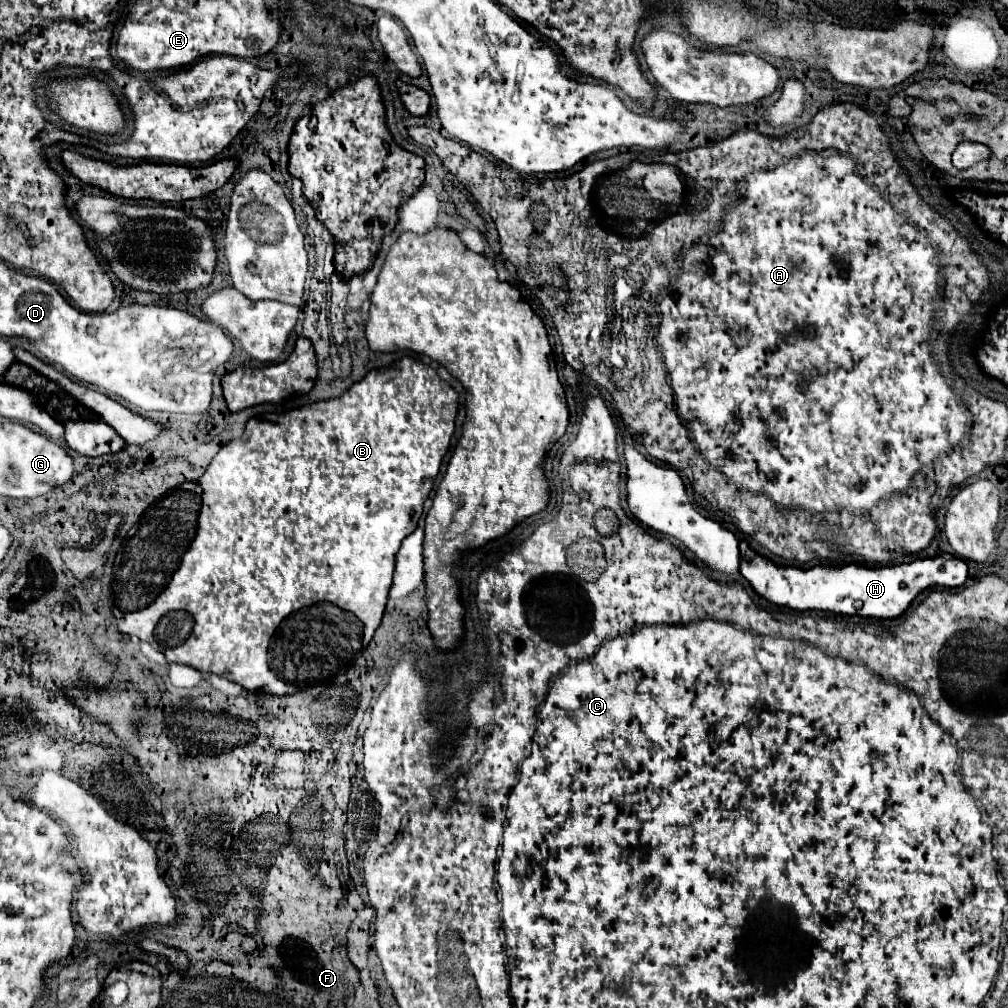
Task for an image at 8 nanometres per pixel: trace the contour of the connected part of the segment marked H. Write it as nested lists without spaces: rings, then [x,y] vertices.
[[[741,542],[741,576],[753,586],[753,590],[765,600],[787,606],[793,610],[829,610],[847,616],[867,616],[867,618],[897,618],[901,616],[913,598],[927,588],[959,588],[969,578],[967,562],[955,558],[953,554],[939,554],[935,558],[913,560],[909,564],[885,566],[885,568],[865,568],[859,564],[847,564],[841,568],[813,566],[809,570],[799,570],[793,566],[775,566],[753,552],[747,542]]]

